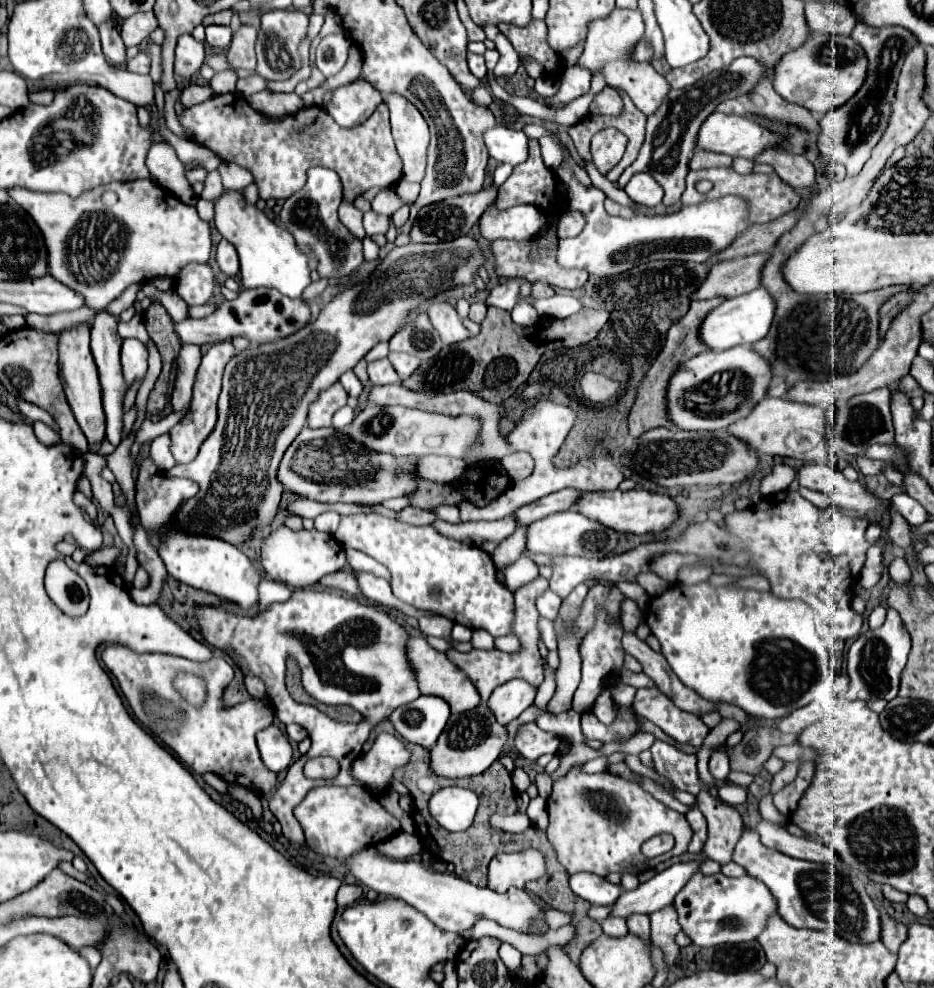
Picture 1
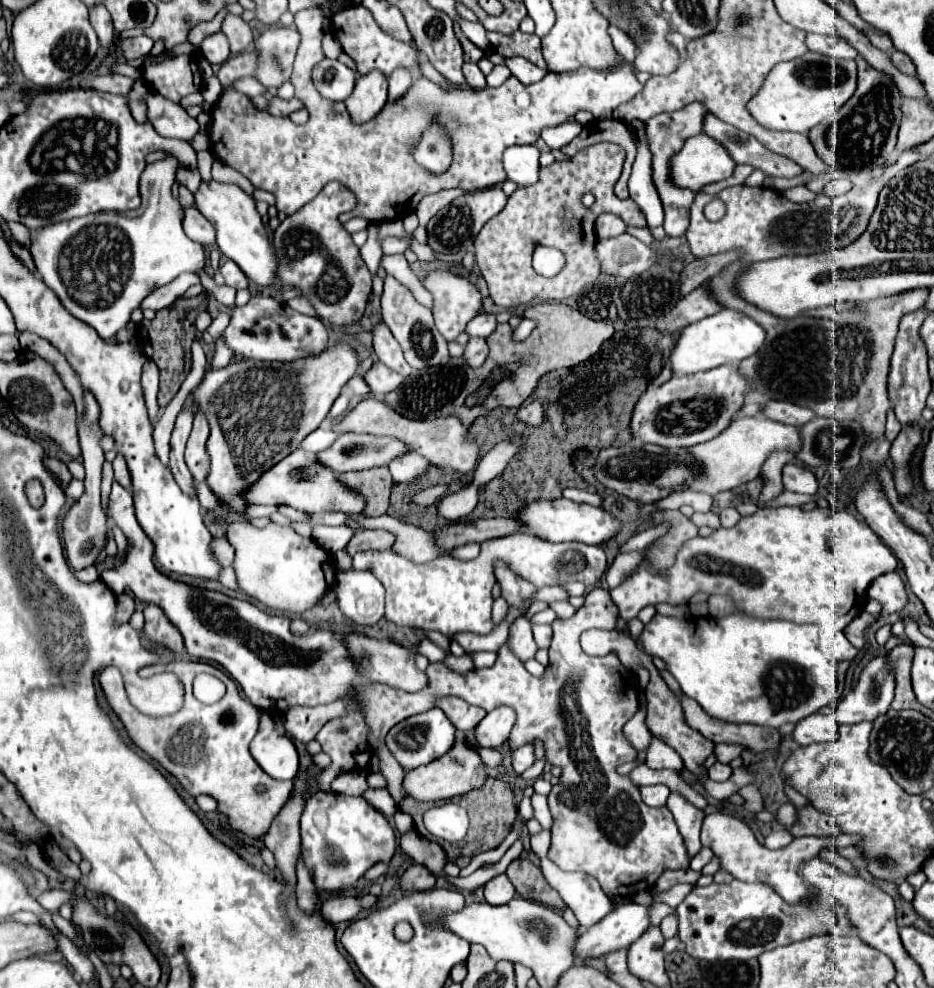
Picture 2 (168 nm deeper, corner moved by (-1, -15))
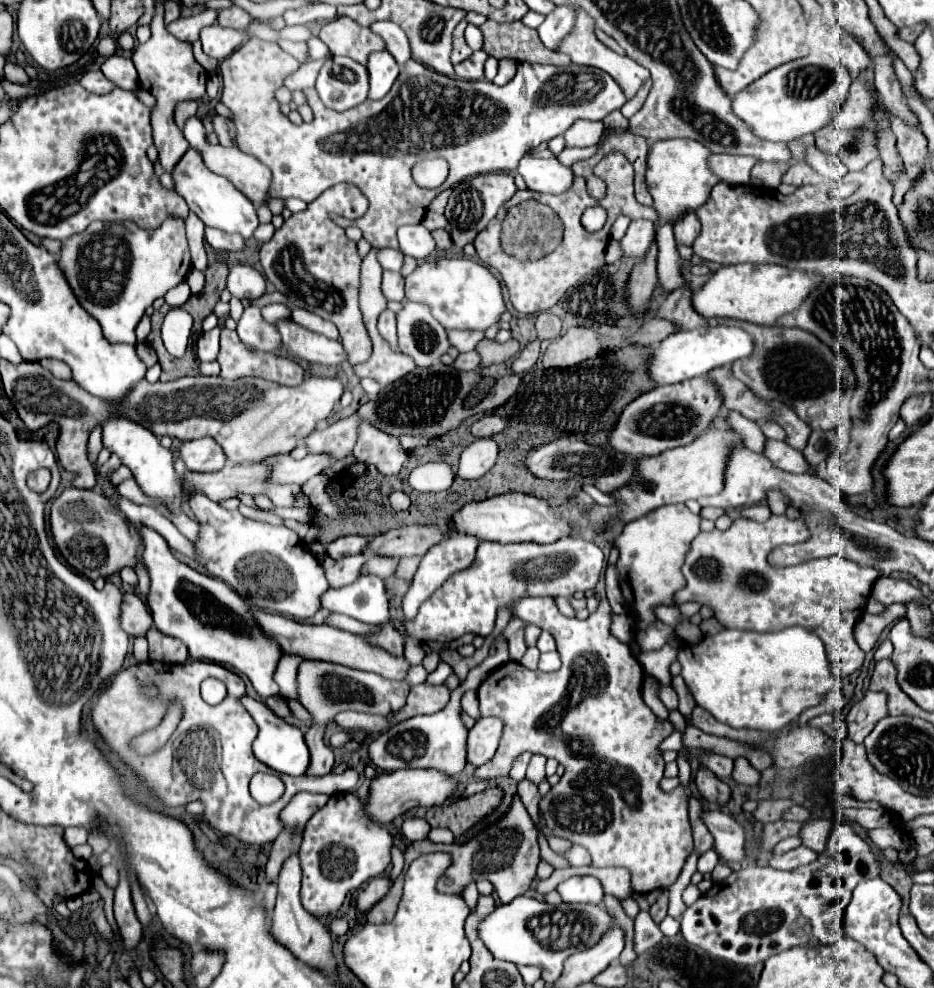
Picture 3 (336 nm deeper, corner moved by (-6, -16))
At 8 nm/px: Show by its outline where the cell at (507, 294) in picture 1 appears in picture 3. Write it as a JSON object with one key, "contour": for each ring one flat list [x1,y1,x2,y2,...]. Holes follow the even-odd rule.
{"contour":[[447,330,447,338,449,338,449,344,463,354,463,352,475,350,475,346,483,340,483,332,479,332,479,330]]}

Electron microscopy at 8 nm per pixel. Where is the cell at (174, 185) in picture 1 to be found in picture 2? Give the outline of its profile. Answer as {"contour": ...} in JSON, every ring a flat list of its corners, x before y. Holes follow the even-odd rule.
{"contour":[[188,205,184,211,184,231,192,241,198,241,202,245,214,245,214,227,206,221,206,217,196,209,196,205]]}

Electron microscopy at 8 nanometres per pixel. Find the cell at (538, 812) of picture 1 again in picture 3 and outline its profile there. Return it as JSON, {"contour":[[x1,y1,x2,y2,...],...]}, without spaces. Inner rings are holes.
{"contour":[[573,876,557,886,563,902,595,902,603,900,603,886,595,876]]}

